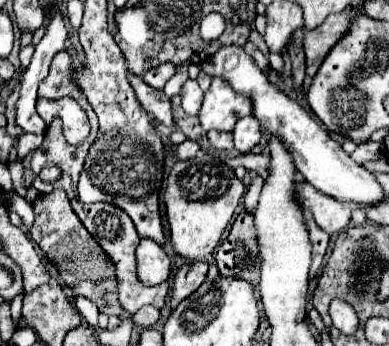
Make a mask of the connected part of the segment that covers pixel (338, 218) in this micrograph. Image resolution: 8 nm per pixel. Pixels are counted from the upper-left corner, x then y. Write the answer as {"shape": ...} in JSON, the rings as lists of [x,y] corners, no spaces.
{"shape":[[[309,183],[297,185],[297,197],[303,209],[309,209],[317,221],[317,225],[327,233],[341,233],[349,221],[353,207],[347,203],[339,203],[333,197],[317,191]]]}

